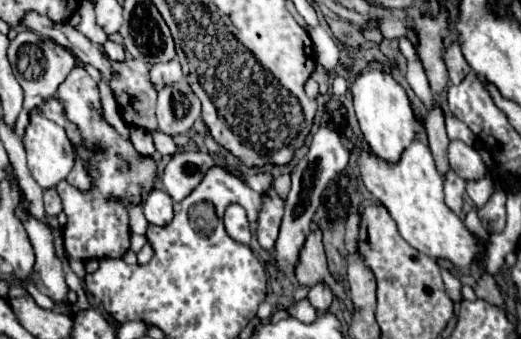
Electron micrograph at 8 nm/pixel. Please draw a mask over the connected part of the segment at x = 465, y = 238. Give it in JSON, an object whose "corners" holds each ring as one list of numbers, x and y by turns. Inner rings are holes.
{"corners":[[412,141,410,147,402,153,400,161,394,165,378,159,372,151,364,151,360,153,358,167,366,189,376,199,382,201,390,217,396,221,400,235,414,249,422,251,424,255,430,255,432,259,450,261,460,275,470,273,472,263,482,257,486,245,466,229,460,215,456,215,454,211,450,211,450,207,446,207,442,177,438,175,432,153,424,143]]}

